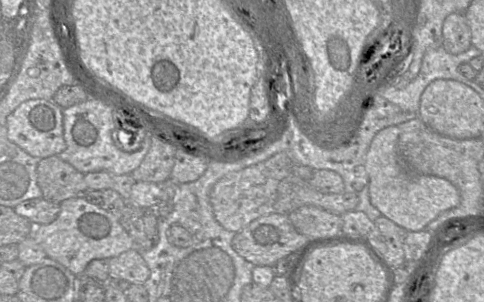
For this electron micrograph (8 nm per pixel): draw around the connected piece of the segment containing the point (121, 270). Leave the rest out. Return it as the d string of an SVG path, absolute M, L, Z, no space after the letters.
M134 249L109 259L109 278L120 278L130 284L144 284L149 274L150 271L146 262L140 253Z

